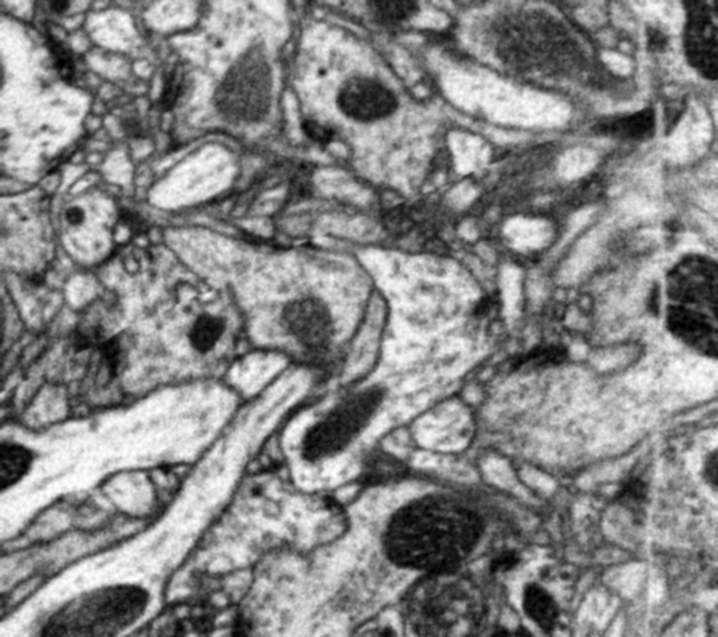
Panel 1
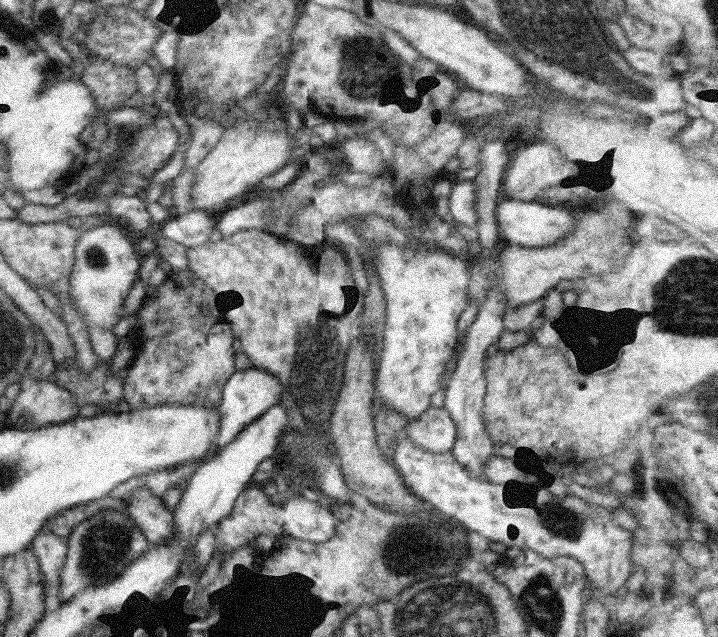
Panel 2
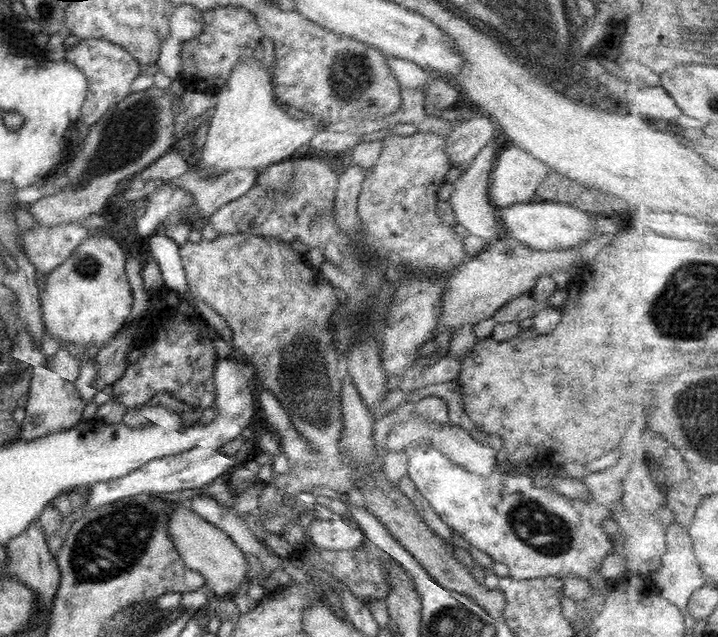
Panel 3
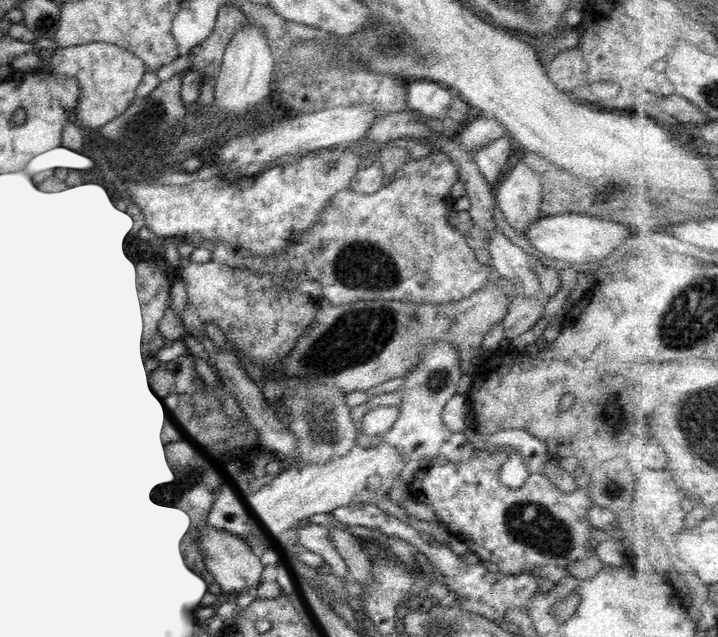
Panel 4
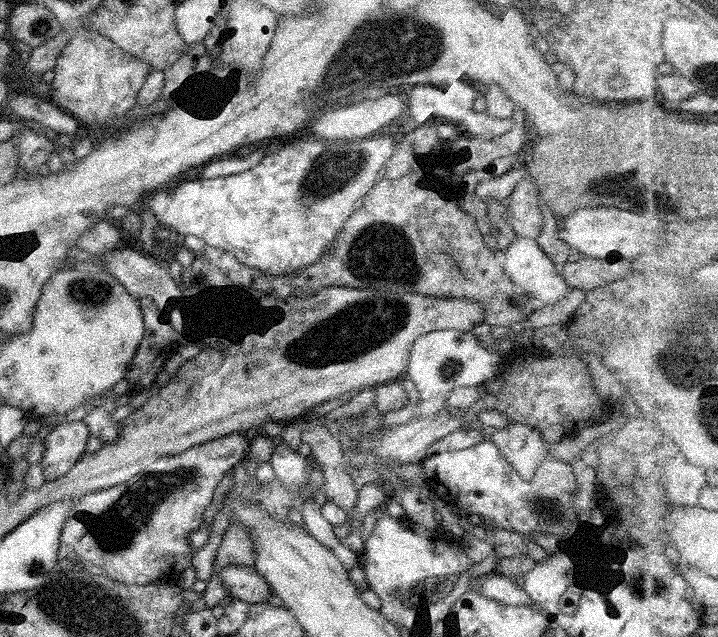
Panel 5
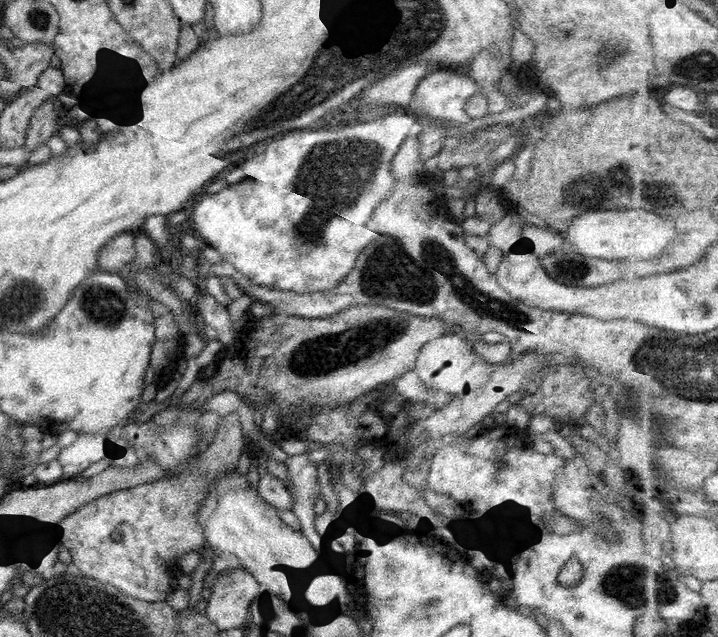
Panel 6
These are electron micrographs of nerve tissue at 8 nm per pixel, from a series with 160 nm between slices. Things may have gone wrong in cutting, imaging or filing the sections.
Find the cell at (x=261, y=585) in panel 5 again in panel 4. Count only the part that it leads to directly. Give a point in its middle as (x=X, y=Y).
(x=227, y=559)

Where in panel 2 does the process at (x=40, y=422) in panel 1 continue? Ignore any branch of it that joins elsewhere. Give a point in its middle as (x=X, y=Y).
(x=41, y=402)

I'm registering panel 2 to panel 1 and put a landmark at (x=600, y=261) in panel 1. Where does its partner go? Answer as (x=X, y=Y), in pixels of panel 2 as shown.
(x=587, y=257)

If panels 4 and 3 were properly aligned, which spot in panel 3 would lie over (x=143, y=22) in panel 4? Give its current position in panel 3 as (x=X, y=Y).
(x=140, y=18)

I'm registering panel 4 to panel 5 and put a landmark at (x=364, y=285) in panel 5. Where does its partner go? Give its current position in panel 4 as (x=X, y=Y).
(x=349, y=299)

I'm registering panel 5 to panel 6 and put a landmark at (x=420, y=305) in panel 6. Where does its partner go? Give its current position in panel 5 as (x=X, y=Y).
(x=410, y=293)

